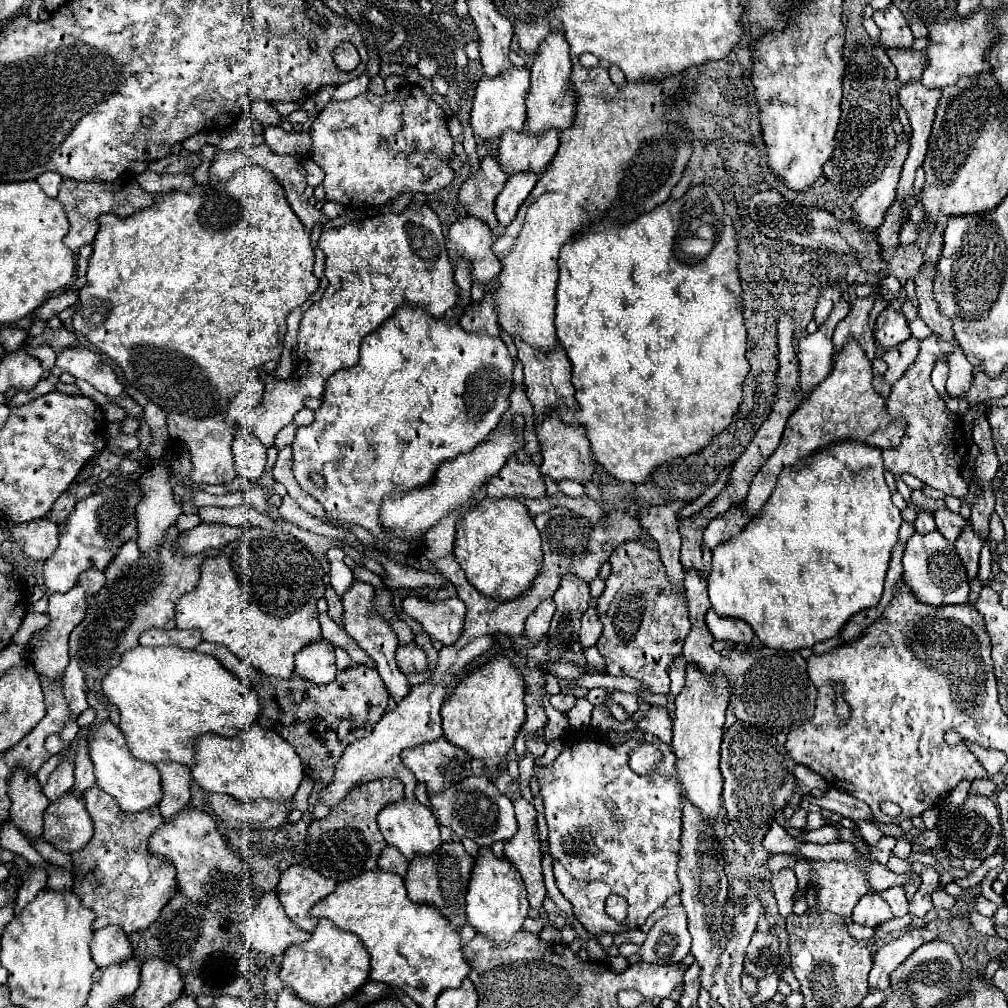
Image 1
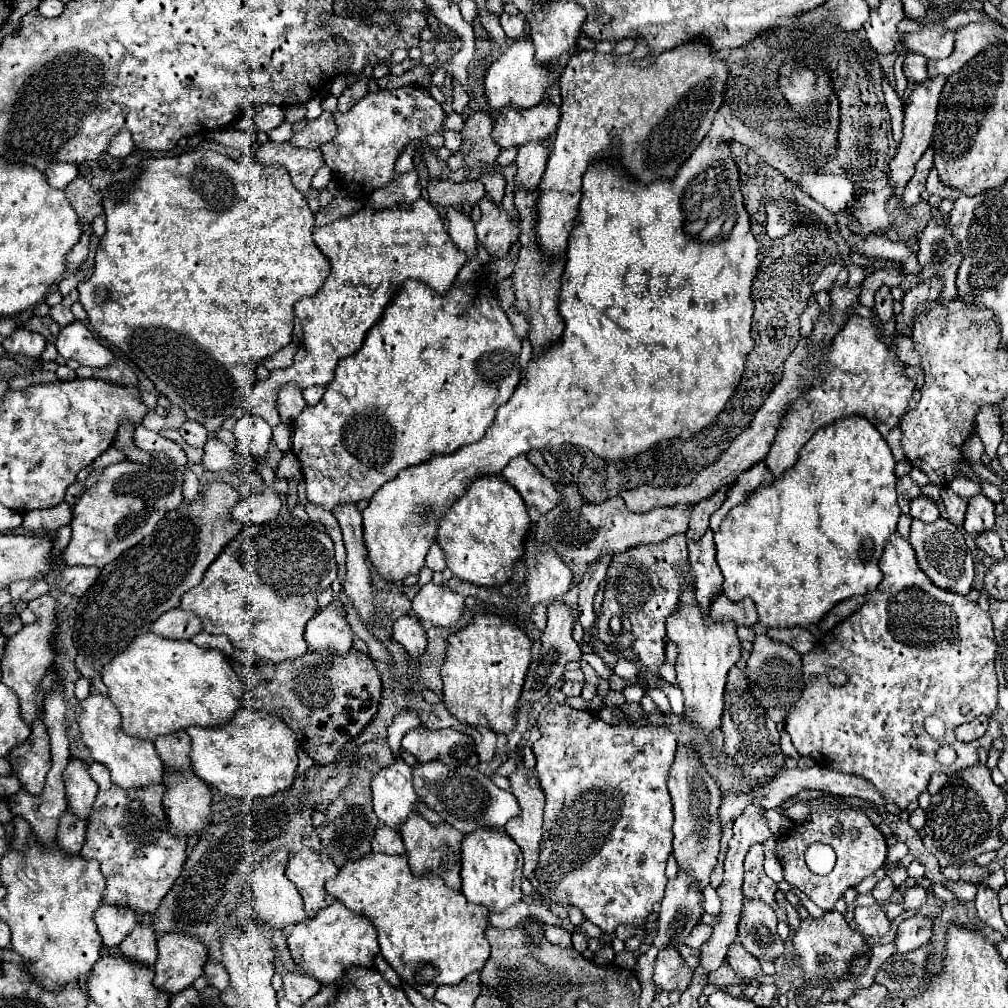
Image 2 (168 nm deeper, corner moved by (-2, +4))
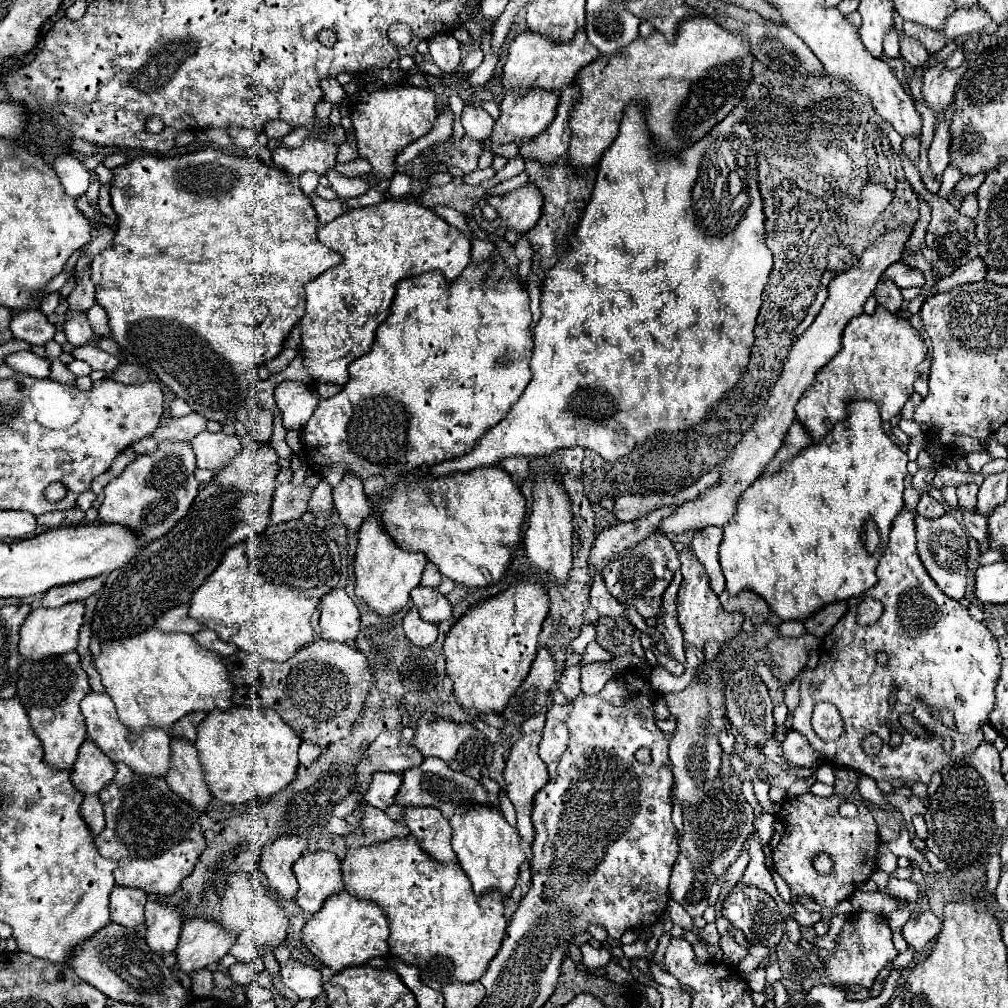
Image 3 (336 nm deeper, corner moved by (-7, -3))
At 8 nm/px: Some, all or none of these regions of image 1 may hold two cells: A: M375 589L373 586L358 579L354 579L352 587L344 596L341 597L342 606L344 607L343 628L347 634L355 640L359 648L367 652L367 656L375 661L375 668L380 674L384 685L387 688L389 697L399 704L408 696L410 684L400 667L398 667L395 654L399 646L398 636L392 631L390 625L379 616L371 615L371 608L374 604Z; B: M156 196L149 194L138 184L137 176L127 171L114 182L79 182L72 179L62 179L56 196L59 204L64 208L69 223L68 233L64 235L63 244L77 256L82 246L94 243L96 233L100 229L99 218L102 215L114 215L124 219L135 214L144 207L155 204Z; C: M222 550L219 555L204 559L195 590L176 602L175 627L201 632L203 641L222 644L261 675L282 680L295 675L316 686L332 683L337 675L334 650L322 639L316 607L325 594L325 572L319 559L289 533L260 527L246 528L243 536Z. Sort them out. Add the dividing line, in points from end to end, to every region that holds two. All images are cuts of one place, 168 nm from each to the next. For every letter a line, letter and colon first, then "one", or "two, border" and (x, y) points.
A: one
B: one
C: two, border (321, 639), (307, 644), (295, 655), (293, 674)

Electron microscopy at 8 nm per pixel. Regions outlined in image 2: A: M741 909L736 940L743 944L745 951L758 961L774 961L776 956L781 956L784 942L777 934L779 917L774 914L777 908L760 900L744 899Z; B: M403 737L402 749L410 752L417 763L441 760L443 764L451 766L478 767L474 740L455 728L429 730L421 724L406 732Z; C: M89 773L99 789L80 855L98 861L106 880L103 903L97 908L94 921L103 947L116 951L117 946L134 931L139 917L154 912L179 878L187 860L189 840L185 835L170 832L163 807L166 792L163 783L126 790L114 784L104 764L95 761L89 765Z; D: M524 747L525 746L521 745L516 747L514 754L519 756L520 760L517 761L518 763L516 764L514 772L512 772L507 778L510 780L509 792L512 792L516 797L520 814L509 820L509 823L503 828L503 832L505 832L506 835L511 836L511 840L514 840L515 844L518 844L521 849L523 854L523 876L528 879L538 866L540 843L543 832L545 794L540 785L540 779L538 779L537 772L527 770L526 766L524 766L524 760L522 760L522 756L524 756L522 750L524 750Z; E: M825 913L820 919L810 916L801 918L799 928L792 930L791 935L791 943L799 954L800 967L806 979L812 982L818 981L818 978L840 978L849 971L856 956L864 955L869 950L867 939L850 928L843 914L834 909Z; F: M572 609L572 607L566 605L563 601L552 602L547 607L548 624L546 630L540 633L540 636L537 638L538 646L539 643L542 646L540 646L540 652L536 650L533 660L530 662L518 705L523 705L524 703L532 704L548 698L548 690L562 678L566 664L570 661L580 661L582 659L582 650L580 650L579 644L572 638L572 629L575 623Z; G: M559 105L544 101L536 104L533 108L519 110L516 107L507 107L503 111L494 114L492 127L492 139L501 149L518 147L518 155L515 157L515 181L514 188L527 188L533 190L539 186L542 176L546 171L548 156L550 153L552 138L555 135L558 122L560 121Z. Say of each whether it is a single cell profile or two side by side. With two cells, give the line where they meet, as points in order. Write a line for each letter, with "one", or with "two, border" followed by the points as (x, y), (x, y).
A: one
B: one
C: two, border (103, 903), (130, 907), (139, 916)
D: one
E: one
F: one
G: two, border (551, 139), (526, 142), (518, 147)

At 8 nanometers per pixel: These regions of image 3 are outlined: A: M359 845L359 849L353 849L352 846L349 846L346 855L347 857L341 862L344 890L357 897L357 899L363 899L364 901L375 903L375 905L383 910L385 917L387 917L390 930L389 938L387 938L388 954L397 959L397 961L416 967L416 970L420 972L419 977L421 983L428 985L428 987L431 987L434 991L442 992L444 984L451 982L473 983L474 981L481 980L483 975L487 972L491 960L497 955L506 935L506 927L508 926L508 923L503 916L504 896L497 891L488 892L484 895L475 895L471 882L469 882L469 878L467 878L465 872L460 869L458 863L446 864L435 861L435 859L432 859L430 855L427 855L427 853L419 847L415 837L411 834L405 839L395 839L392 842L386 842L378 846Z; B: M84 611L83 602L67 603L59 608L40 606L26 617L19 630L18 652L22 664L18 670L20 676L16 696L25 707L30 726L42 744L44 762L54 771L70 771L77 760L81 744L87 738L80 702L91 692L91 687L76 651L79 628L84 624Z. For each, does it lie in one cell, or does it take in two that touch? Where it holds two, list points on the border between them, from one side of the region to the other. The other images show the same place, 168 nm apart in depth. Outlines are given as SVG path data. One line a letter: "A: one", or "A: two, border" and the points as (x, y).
A: one
B: two, border (75, 651), (70, 650), (66, 653), (41, 660), (22, 663)

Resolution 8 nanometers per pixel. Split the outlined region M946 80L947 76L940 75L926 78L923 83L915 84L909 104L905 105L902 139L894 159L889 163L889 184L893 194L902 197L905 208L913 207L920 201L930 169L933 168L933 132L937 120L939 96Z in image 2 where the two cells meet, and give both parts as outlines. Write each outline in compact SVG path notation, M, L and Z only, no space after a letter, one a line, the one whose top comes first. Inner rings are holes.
M947 76L929 77L923 83L915 84L914 91L910 95L909 104L905 105L903 120L903 135L895 153L895 157L889 163L889 184L896 196L904 193L907 182L912 179L916 163L922 158L924 152L933 141L933 132L937 120L939 96L942 93Z
M931 144L926 152L924 152L922 158L916 163L914 175L912 175L912 179L907 182L904 193L901 194L905 208L913 207L920 201L920 196L926 188L926 181L930 169L933 168L933 160L934 148Z

